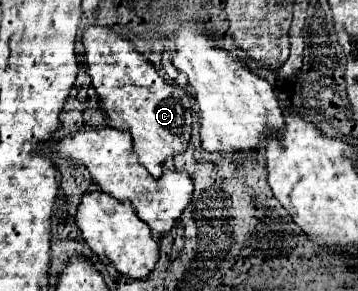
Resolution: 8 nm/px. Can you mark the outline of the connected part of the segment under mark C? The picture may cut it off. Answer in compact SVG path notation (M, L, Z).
M95 24L87 26L83 46L91 84L101 102L101 110L107 114L107 126L129 130L139 164L143 164L153 178L159 178L165 160L183 152L191 138L193 116L187 92L179 86L167 84L145 56L131 48L129 40L123 40L109 28Z

